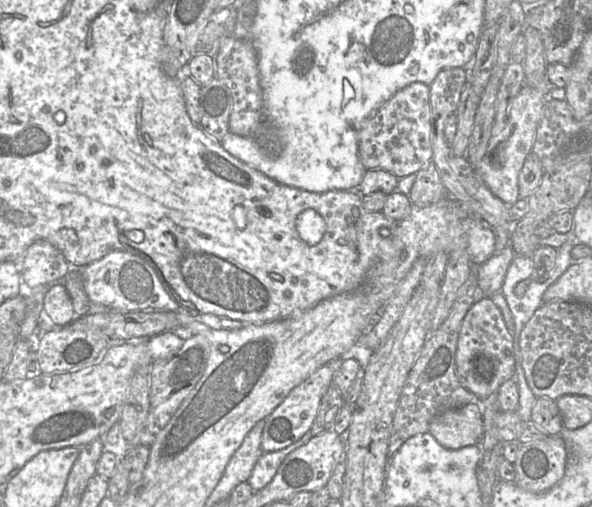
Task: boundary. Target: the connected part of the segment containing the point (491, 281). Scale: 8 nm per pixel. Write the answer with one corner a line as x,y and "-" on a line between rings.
506,246
501,252
494,253
483,264
473,267
477,276
478,288
482,295
490,298
500,309
507,329
513,334
515,324
501,288
515,253
511,246

